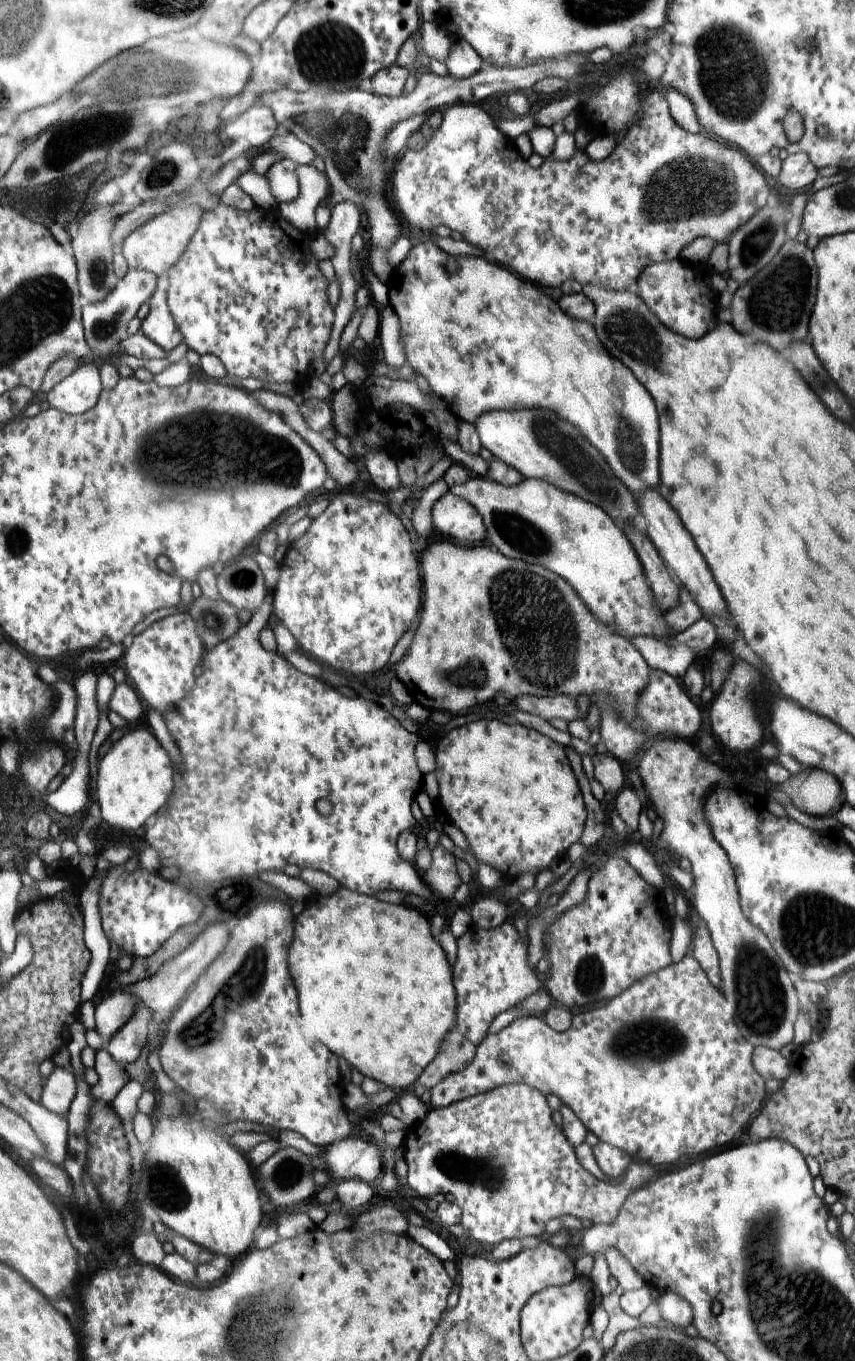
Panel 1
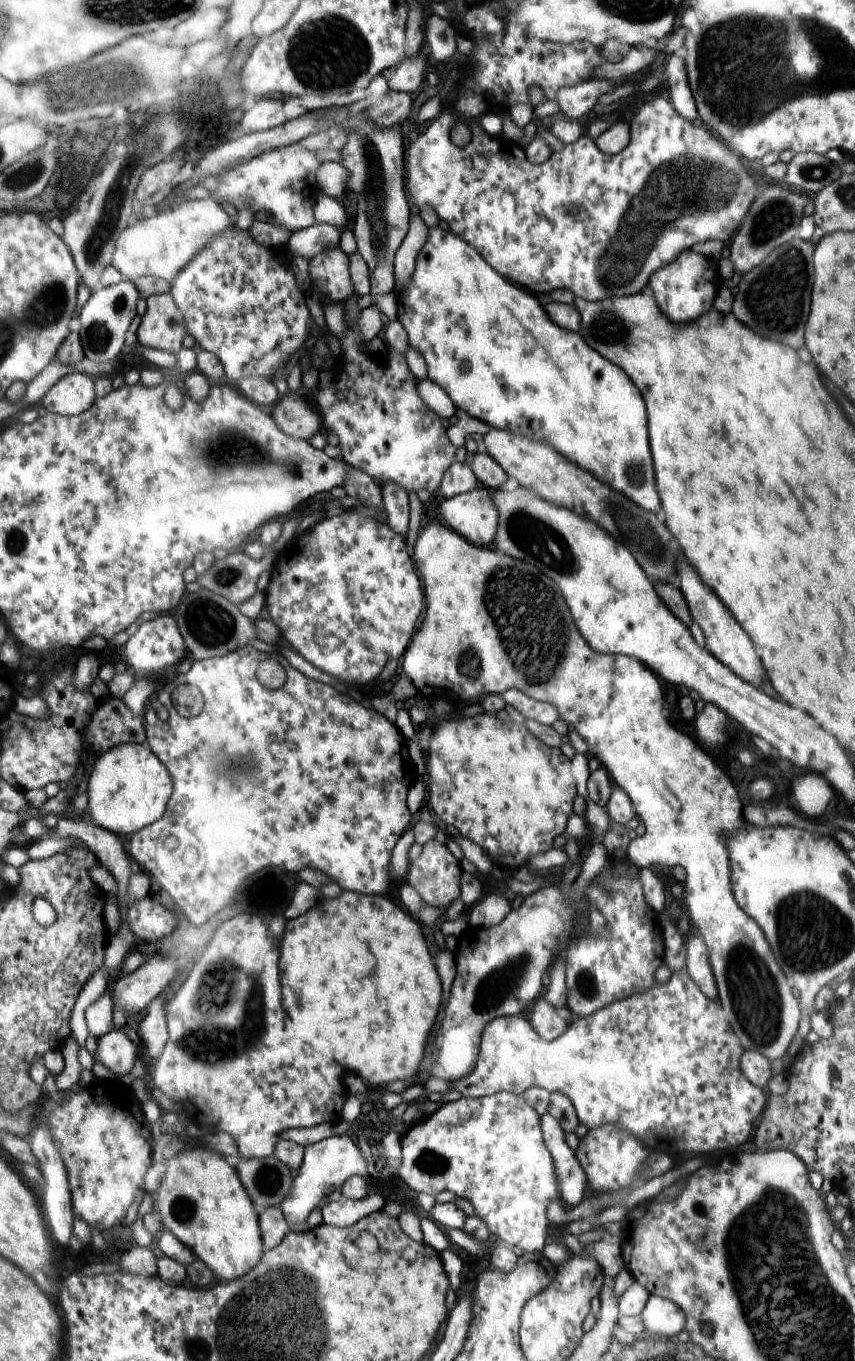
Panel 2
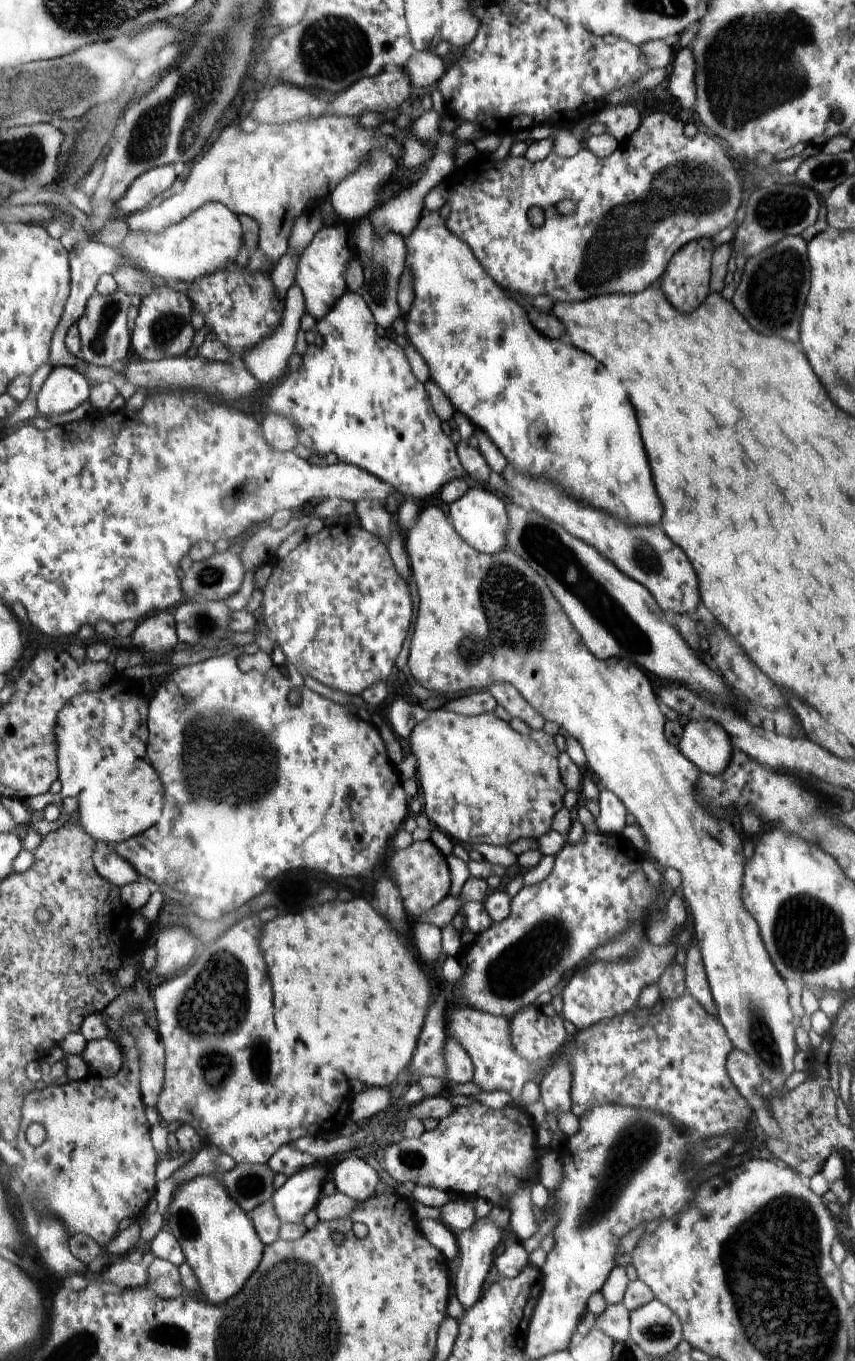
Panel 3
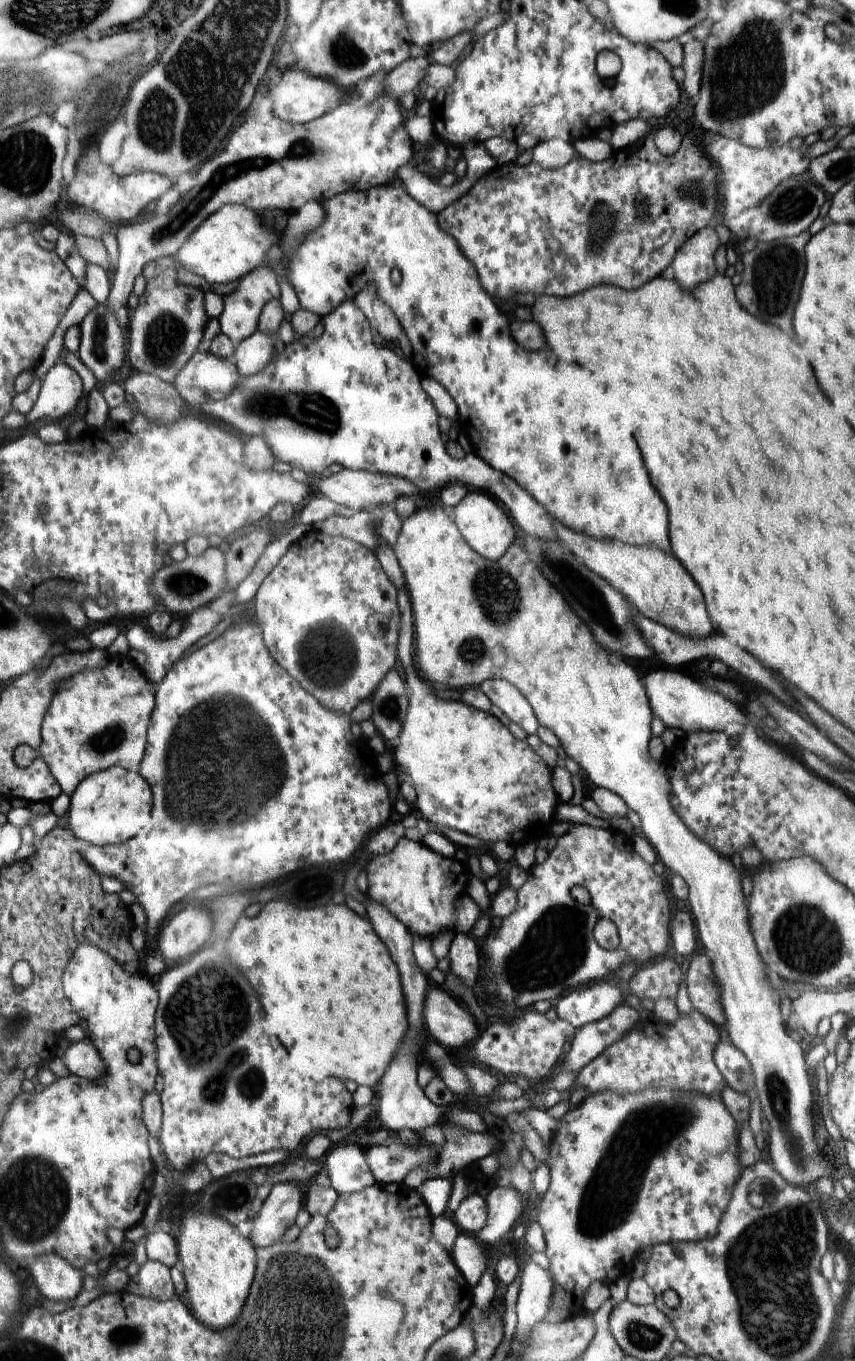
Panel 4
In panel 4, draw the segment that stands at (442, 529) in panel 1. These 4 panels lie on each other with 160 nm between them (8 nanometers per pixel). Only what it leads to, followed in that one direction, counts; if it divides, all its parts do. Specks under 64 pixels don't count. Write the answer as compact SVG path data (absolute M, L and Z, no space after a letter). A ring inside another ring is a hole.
M470 490L450 512L454 517L456 526L462 532L463 538L470 544L472 550L478 552L483 558L496 562L498 558L503 557L511 549L510 544L516 538L514 526L512 526L512 522L508 520L506 514L504 514L504 520L502 520L500 506L494 500L490 500L488 496Z

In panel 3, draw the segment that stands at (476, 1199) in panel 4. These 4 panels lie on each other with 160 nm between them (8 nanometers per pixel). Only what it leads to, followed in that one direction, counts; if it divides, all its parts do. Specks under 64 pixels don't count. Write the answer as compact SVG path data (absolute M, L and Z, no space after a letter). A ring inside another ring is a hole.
M456 1197L441 1208L439 1219L455 1234L464 1232L476 1222L475 1202L474 1197Z

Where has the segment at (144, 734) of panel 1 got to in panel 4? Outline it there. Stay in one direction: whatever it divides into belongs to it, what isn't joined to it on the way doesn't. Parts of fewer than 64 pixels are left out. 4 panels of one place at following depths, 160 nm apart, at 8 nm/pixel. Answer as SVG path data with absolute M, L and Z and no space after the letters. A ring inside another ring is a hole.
M116 766L116 770L92 774L92 778L88 778L88 782L84 782L84 786L69 798L67 826L80 842L103 847L122 844L145 832L151 821L155 796L140 773Z

